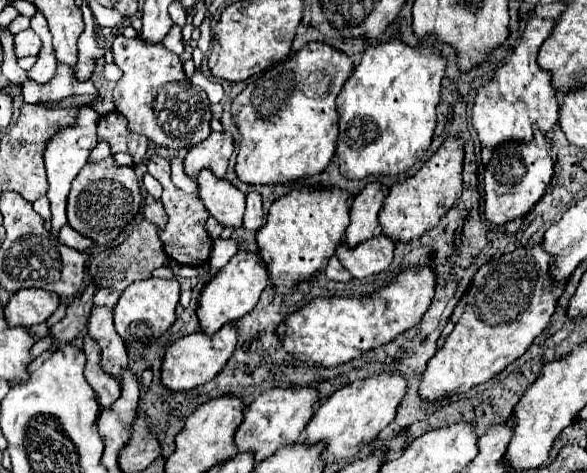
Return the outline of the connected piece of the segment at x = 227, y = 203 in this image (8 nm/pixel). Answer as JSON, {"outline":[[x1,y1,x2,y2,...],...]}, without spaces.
{"outline":[[202,170,198,174,200,200,206,210,224,226,224,228,242,228,242,218,246,210,246,194,228,184,226,180,216,178,212,172]]}

